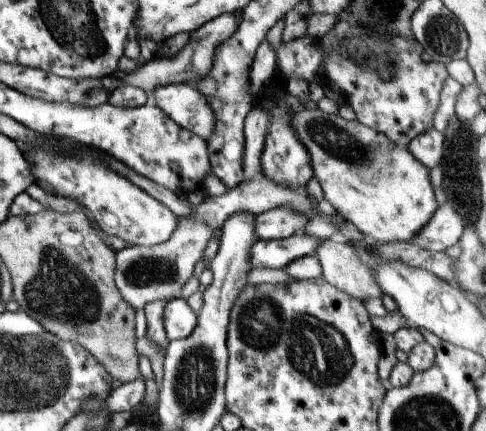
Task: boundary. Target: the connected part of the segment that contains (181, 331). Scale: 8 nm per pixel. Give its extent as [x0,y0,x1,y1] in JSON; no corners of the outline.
[163,298,197,340]

